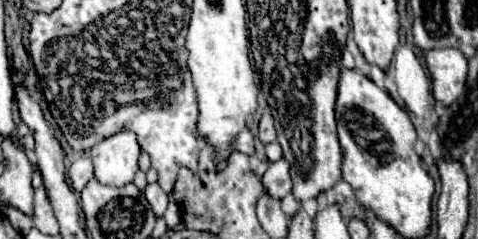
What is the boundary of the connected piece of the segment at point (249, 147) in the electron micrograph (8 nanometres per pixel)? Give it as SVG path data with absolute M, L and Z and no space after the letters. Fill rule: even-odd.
M244 129L242 133L238 133L238 137L236 137L236 141L234 141L234 147L236 147L238 151L242 151L242 153L246 153L246 155L252 157L254 145L252 145L252 133L250 133L250 129Z

